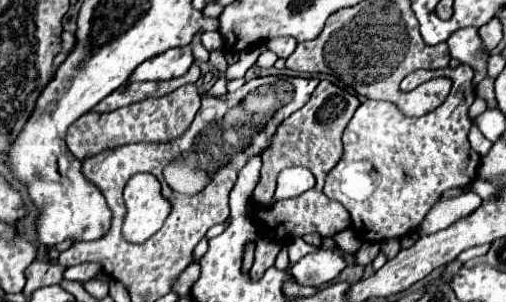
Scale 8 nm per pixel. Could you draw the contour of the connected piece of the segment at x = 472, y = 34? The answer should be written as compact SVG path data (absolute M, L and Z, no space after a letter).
M469 26L453 32L447 40L451 58L457 58L459 62L467 62L475 71L473 84L476 86L486 78L486 66L489 54L482 51L483 40L479 36L479 30Z

